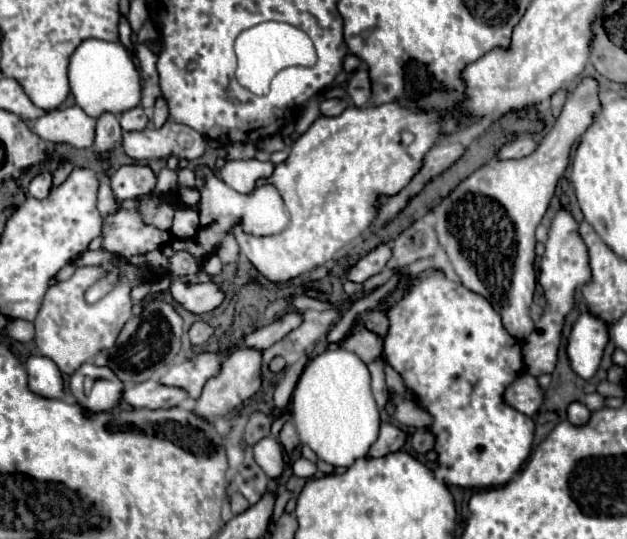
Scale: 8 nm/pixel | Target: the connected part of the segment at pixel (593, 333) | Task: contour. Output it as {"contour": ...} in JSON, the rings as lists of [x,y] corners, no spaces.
{"contour":[[[583,313],[571,327],[567,339],[567,357],[571,369],[583,377],[591,379],[599,369],[605,345],[609,341],[607,325],[591,313]]]}

